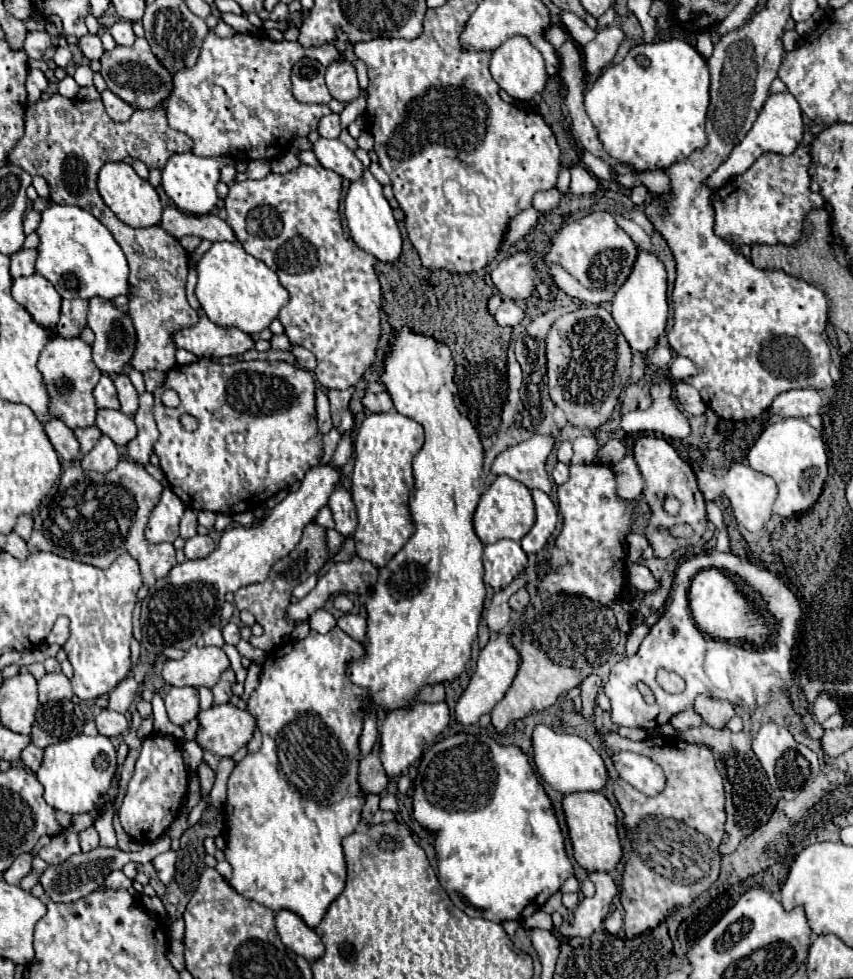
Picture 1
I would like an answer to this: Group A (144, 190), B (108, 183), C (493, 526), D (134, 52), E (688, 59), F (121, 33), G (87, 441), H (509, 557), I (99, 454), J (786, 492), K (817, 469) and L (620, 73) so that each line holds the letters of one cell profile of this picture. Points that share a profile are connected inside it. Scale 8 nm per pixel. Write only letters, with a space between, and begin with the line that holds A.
A B
C
D
E L
F
G
H
I
J K

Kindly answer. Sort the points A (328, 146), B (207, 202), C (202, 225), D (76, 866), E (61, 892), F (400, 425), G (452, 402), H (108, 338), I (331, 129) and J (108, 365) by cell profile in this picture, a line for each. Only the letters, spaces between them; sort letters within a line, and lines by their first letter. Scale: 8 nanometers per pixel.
A
B
C
D E
F
G
H J
I

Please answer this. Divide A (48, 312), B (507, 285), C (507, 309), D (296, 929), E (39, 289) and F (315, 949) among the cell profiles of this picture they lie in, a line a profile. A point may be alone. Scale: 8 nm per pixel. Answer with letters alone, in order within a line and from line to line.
A E
B
C
D F

